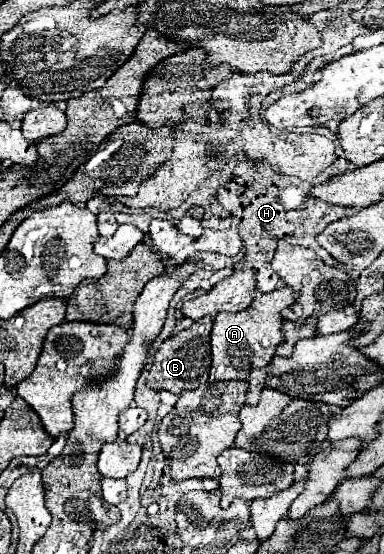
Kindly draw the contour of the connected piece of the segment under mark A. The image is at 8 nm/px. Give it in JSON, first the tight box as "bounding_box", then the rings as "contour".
{"bounding_box":[210,287,294,381],"contour":[[[290,287],[276,289],[272,293],[260,295],[248,311],[240,313],[220,313],[214,319],[212,329],[212,369],[210,369],[210,381],[228,381],[228,379],[240,379],[246,381],[250,377],[250,371],[256,367],[266,367],[276,347],[284,343],[284,331],[282,331],[282,309],[290,307],[294,303],[294,291]]]}

